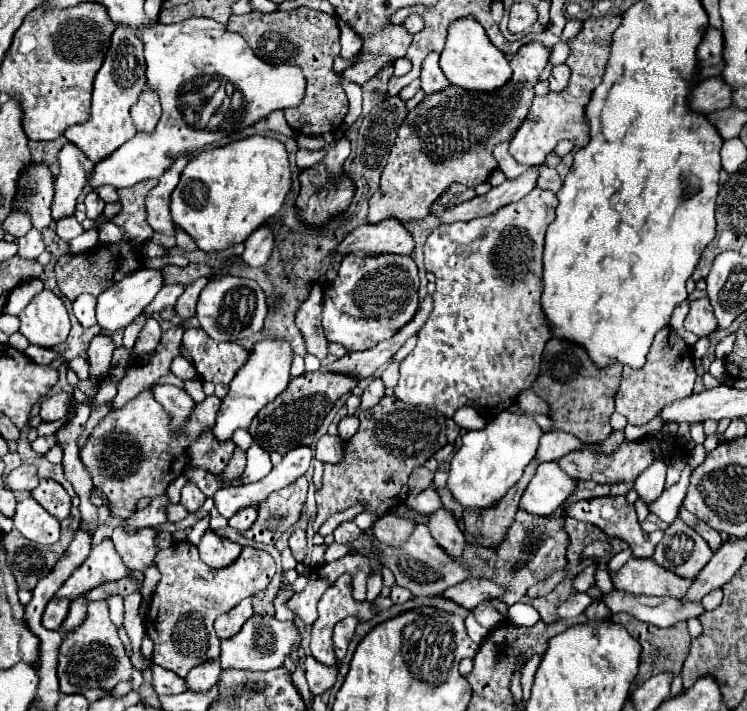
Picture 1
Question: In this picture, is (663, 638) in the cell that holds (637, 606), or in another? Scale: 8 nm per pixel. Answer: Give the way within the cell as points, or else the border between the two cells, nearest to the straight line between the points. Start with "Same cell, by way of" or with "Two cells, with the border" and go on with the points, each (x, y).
Two cells, with the border (612, 614), (625, 612), (636, 617), (639, 621), (662, 628), (675, 626), (679, 621), (687, 622)

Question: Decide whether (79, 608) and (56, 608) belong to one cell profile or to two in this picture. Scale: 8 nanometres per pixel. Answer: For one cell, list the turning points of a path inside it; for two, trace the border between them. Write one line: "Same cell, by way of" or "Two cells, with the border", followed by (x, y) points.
Two cells, with the border (60, 631), (63, 621), (67, 618), (70, 602)

